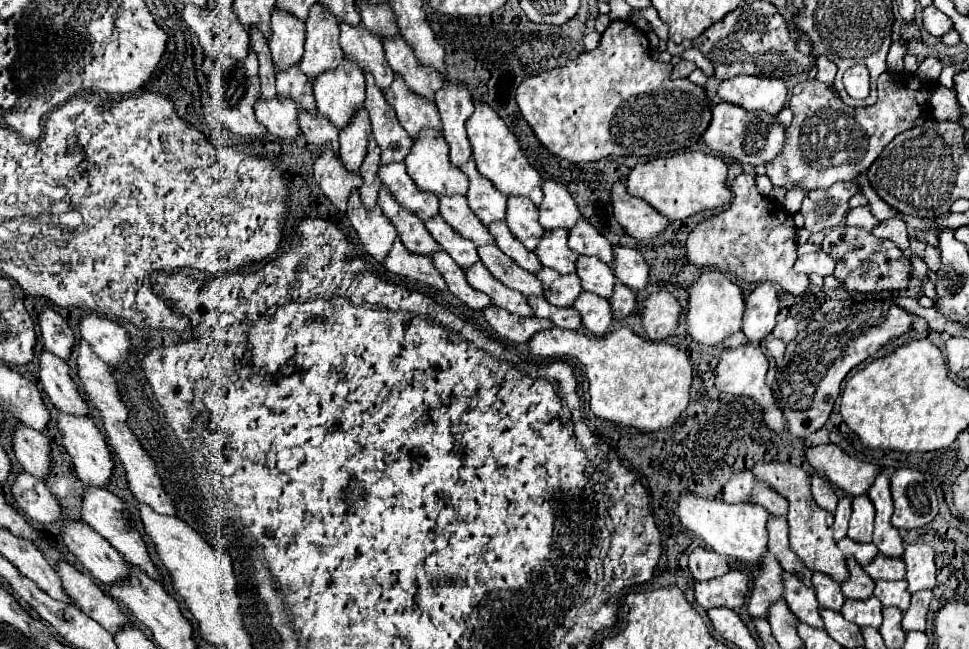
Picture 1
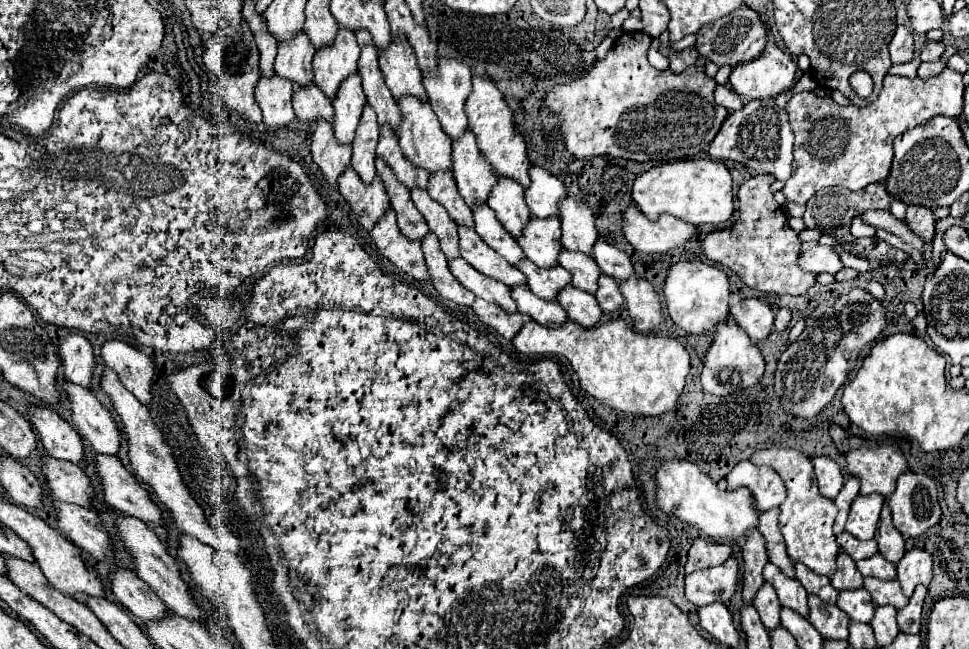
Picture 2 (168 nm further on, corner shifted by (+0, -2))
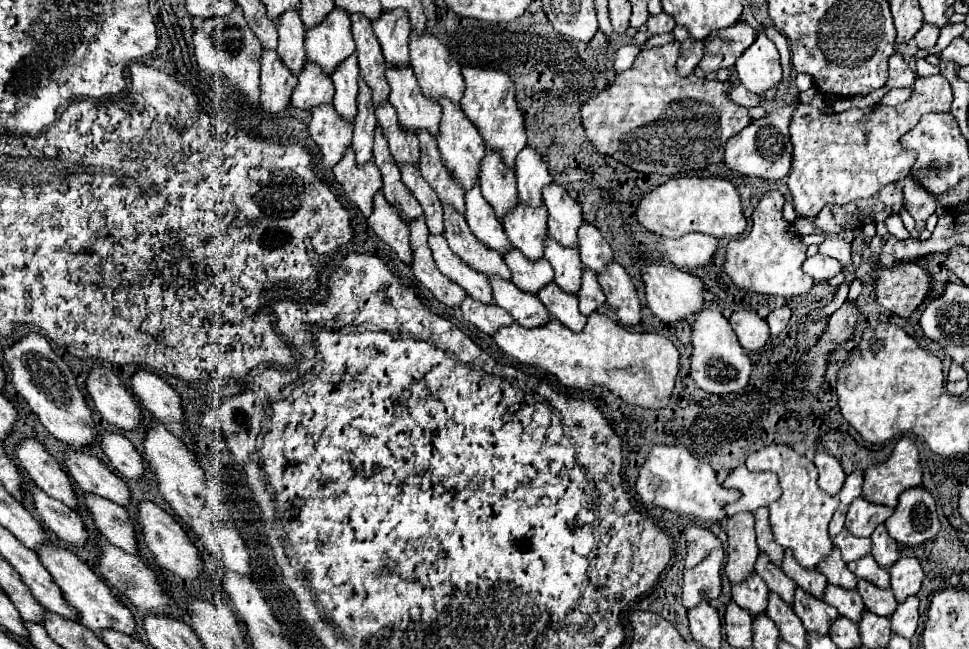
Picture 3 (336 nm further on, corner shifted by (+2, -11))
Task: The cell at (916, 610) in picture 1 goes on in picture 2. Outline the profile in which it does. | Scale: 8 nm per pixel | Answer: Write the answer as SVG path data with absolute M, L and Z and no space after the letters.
M918 585L910 603L898 611L898 627L902 633L920 633L920 619L922 619L922 603L924 603L926 587Z

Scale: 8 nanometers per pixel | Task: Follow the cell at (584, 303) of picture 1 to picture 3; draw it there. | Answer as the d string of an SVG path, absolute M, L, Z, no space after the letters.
M546 284L544 288L540 288L538 298L542 300L542 304L548 308L548 312L558 318L564 326L568 326L570 330L582 330L586 324L586 316L580 314L578 304L576 304L576 296L564 292L562 288L558 288L558 284Z

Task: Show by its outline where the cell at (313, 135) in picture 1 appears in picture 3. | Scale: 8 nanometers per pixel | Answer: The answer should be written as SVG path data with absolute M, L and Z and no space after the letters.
M306 60L304 70L298 74L298 86L292 92L292 104L308 110L316 104L330 102L334 96L334 84L328 74L316 64Z

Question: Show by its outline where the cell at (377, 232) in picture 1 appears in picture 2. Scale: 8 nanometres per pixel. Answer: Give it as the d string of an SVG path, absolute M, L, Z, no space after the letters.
M348 167L348 171L342 173L342 179L338 179L338 185L340 195L348 201L350 209L358 217L358 223L366 231L372 231L378 219L382 219L390 211L388 195L378 177L372 185L364 185L358 173L352 167Z

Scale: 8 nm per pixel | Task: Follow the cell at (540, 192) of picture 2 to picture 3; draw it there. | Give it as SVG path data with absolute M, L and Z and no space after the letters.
M526 146L516 158L516 176L518 176L518 198L528 206L542 204L542 188L550 184L552 178L548 174L546 164L542 162L540 154Z

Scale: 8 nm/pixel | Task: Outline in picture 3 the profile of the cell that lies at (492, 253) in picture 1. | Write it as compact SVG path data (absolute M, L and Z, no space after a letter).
M444 204L444 238L448 240L452 252L456 252L466 264L476 268L478 272L490 276L498 274L504 280L510 280L508 266L500 252L482 244L468 228L462 212L454 210L450 204Z

